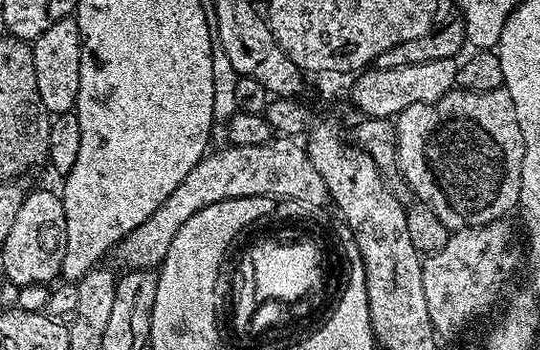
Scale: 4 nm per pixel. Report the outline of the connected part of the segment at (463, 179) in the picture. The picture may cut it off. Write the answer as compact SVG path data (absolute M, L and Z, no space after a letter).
M454 87L447 95L443 95L437 101L424 105L423 103L411 103L403 112L398 113L396 118L397 127L397 151L398 165L404 177L404 184L414 193L416 200L426 205L435 215L439 215L439 221L451 231L459 229L474 229L480 225L486 225L492 221L502 220L506 215L518 208L517 200L521 190L521 168L523 167L523 131L519 131L519 123L515 119L515 107L511 103L511 95L504 87L495 91L483 91L472 93L460 87Z

